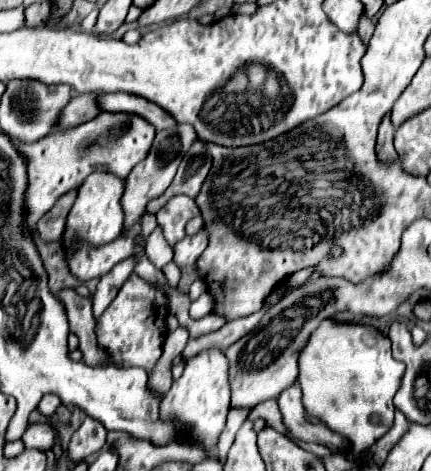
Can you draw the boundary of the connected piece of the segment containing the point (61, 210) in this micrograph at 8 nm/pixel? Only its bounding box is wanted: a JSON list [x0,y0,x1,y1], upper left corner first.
[37,190,77,242]

